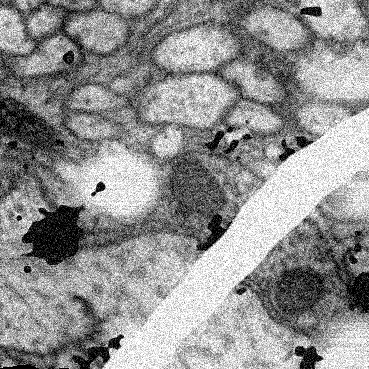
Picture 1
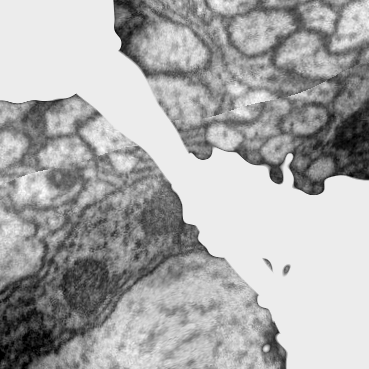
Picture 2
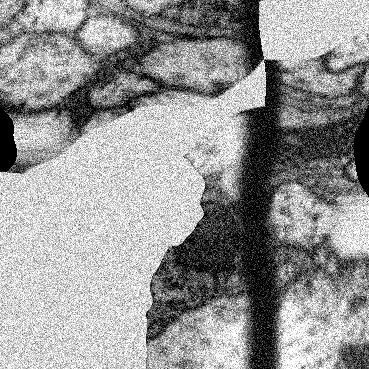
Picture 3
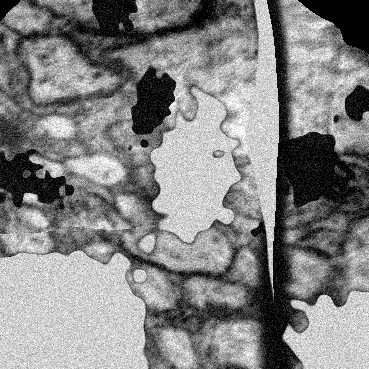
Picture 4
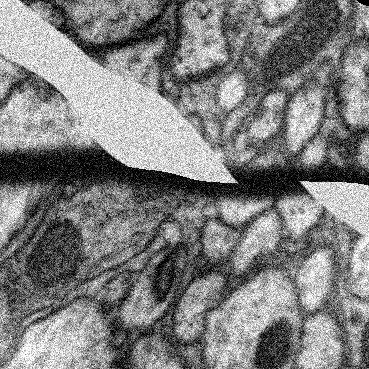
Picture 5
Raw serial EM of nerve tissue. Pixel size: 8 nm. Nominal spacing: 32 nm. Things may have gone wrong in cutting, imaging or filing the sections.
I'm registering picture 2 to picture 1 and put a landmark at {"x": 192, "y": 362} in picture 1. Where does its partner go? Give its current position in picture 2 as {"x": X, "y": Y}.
{"x": 207, "y": 345}

